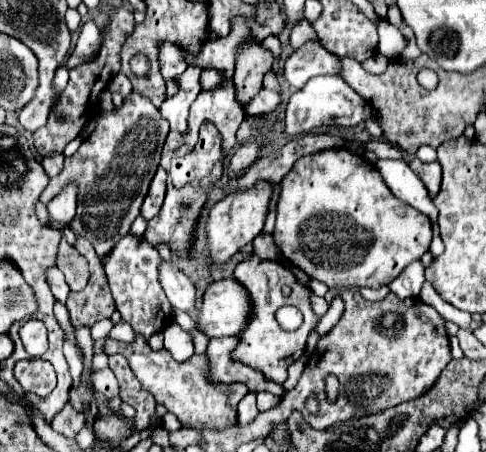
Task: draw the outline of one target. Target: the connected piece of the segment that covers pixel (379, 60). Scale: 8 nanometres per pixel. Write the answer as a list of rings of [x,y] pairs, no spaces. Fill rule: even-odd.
[[[373,55],[373,57],[369,57],[367,61],[363,61],[361,65],[365,67],[365,71],[369,71],[369,73],[373,73],[373,75],[379,75],[379,73],[383,73],[383,71],[387,69],[389,61],[387,61],[383,55]]]

